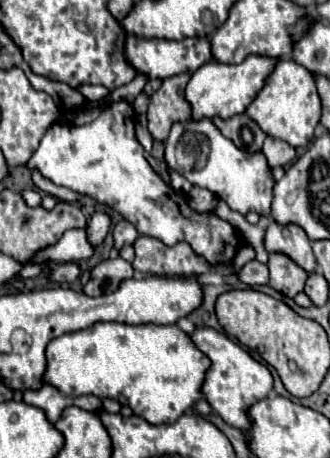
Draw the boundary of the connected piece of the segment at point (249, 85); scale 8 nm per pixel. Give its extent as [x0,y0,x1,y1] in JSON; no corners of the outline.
[185,55,279,119]

